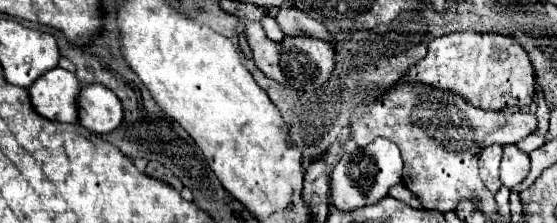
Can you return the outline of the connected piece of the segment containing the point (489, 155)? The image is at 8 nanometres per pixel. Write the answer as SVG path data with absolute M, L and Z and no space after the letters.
M492 144L488 148L484 148L480 152L480 178L486 184L486 188L490 192L498 192L500 184L498 184L498 166L500 166L500 158L502 158L502 144Z

